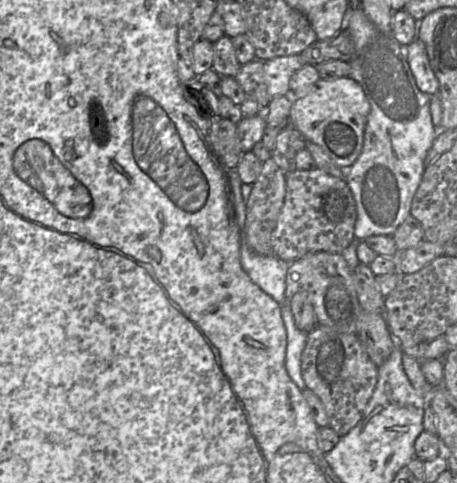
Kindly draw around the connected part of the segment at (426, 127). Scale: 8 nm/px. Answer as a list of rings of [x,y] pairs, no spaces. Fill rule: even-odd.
[[[361,6],[348,8],[344,28],[350,33],[355,45],[355,56],[349,62],[351,66],[349,77],[362,86],[370,103],[362,152],[351,168],[346,170],[345,176],[356,203],[357,219],[355,238],[341,255],[353,272],[360,263],[357,258],[357,246],[371,236],[393,236],[410,215],[412,201],[425,170],[425,159],[439,130],[432,123],[431,96],[417,87],[408,64],[406,46],[400,45],[393,35],[382,33],[368,19]]]

